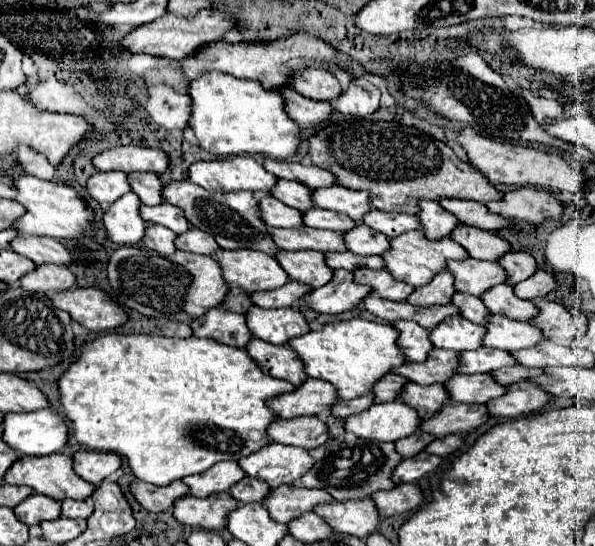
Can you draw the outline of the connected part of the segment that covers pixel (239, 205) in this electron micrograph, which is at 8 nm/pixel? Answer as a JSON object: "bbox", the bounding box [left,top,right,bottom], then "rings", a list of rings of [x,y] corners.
{"bbox":[163,181,281,257],"rings":[[[173,181],[163,189],[163,199],[179,207],[187,215],[187,221],[191,225],[211,233],[223,249],[255,249],[271,257],[277,257],[277,253],[281,251],[271,239],[267,225],[259,217],[259,203],[251,191],[215,195],[213,191],[203,191],[203,187],[195,187],[195,183],[191,181]]]}

